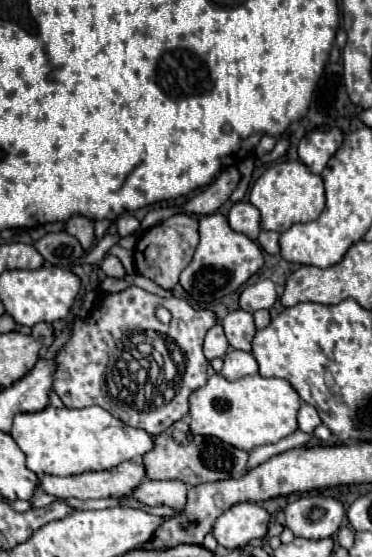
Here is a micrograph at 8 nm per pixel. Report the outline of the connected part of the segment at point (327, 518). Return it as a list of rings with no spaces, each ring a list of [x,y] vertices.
[[[306,494],[286,506],[286,526],[298,538],[330,538],[344,520],[344,506],[322,494]]]

